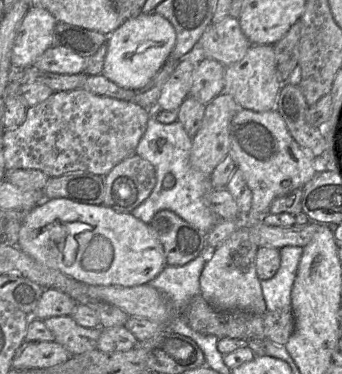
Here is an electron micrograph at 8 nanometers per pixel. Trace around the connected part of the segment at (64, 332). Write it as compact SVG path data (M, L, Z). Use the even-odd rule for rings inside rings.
M71 316L49 317L43 320L53 333L54 341L72 355L97 349L102 328L85 328L78 325Z

